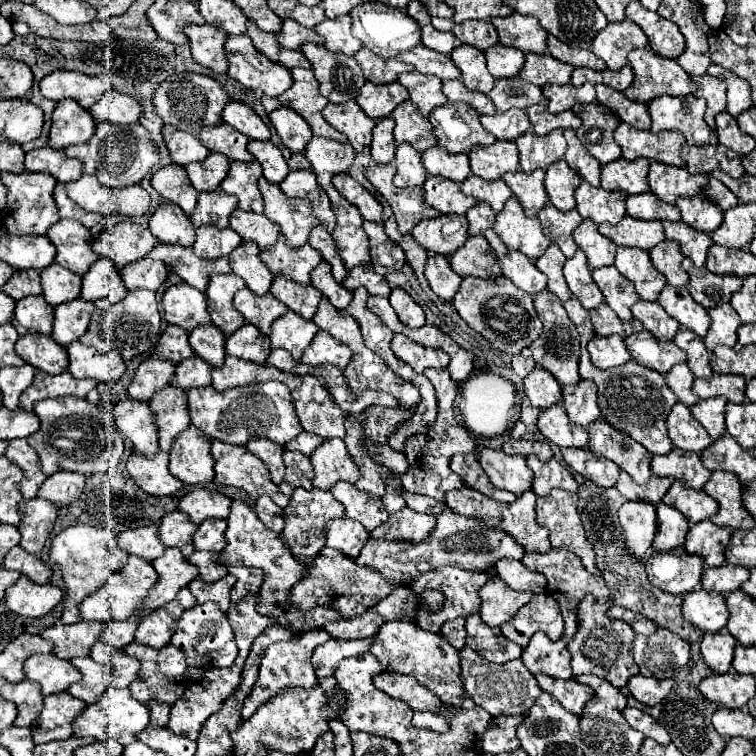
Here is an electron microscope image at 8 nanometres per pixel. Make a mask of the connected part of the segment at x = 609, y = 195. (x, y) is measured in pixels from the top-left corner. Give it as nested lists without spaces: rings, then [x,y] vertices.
[[[580,183],[576,189],[578,213],[582,219],[590,219],[594,223],[612,223],[616,225],[624,217],[626,209],[626,193],[624,191],[606,191],[602,187],[592,187],[588,183]]]

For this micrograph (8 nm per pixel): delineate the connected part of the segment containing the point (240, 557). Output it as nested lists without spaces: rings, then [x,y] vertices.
[[[236,499],[232,503],[232,511],[230,511],[226,523],[228,523],[226,547],[220,553],[220,565],[224,565],[224,567],[240,565],[240,567],[260,567],[260,569],[264,569],[264,583],[262,583],[262,587],[258,591],[260,593],[259,613],[272,615],[276,621],[280,621],[280,625],[284,625],[292,633],[322,629],[328,621],[340,619],[340,613],[332,611],[332,609],[316,607],[314,611],[300,613],[298,609],[292,609],[288,605],[286,597],[288,597],[292,585],[298,583],[304,577],[304,565],[294,559],[294,555],[288,551],[284,539],[278,533],[274,533],[274,531],[270,531],[270,529],[266,529],[262,525],[262,521],[256,517],[254,509],[246,501]]]

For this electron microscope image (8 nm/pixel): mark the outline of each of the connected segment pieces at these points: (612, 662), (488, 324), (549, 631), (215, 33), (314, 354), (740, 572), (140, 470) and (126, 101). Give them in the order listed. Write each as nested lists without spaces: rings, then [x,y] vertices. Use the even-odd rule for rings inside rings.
[[[586,595],[580,601],[578,631],[568,641],[568,651],[572,655],[572,663],[570,665],[572,665],[574,675],[594,673],[594,675],[610,681],[614,687],[624,687],[632,675],[640,673],[638,665],[634,663],[634,657],[632,657],[634,631],[624,621],[612,621],[612,619],[608,619],[606,617],[606,609],[608,607],[610,607],[610,603],[600,605],[590,595]]]
[[[502,275],[496,279],[464,277],[454,297],[454,309],[468,327],[478,331],[494,349],[506,355],[520,355],[520,351],[530,347],[542,329],[542,321],[534,311],[532,297],[520,293],[520,289],[516,289],[514,283]]]
[[[548,593],[534,595],[528,605],[524,605],[516,617],[502,627],[504,637],[520,647],[526,647],[536,631],[544,631],[552,641],[558,641],[564,631],[564,621],[556,599]]]
[[[206,23],[206,25],[188,25],[184,33],[190,39],[194,61],[210,69],[212,73],[226,73],[228,63],[224,57],[224,41],[228,35],[224,31]]]
[[[318,331],[312,345],[304,351],[302,363],[306,365],[334,365],[338,369],[344,369],[352,359],[352,351],[348,345],[328,337],[326,331]]]
[[[722,565],[722,567],[708,567],[702,573],[702,589],[704,591],[714,591],[720,595],[728,595],[736,589],[740,589],[740,585],[744,581],[748,581],[750,571],[746,567],[734,567],[734,565]]]
[[[132,453],[126,467],[134,483],[146,493],[152,493],[154,497],[174,495],[182,487],[182,481],[172,477],[168,471],[168,453],[158,453],[154,459]]]
[[[110,89],[102,95],[98,103],[90,107],[90,113],[96,121],[108,121],[108,123],[138,123],[140,117],[140,103],[126,95],[118,93],[116,89]]]

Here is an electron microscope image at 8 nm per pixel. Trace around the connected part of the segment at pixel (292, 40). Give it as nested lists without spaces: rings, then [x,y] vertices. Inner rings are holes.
[[[286,19],[276,37],[284,49],[300,49],[304,43],[318,43],[318,45],[324,43],[324,39],[314,29],[302,27],[294,19]]]

